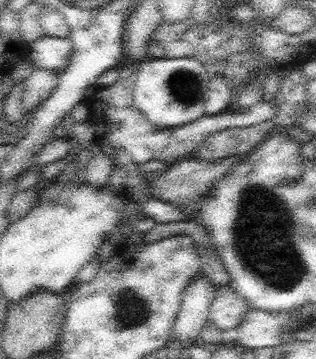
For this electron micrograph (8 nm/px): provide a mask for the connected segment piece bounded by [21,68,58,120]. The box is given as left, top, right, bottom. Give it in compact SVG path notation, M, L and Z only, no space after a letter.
M35 68L30 76L24 80L24 93L22 93L22 103L25 111L25 119L32 114L58 86L58 75L52 70Z

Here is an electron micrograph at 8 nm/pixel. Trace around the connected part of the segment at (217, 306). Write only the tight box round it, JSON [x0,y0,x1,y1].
[209,285,250,337]

